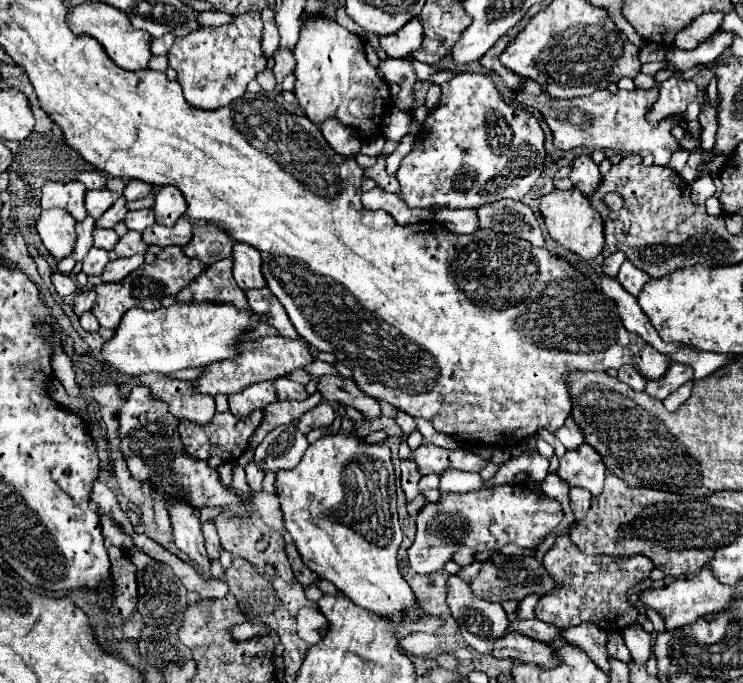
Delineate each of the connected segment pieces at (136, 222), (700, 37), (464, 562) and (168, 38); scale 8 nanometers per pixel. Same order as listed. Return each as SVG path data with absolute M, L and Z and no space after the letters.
M152 208L148 210L130 210L124 224L128 226L128 230L136 230L136 232L144 232L144 228L152 226L156 220L154 220L154 212Z
M710 12L710 14L704 14L704 16L698 16L688 28L680 30L676 34L676 38L684 38L684 42L688 42L688 50L694 50L700 42L704 42L706 38L710 38L722 24L722 18L724 14L720 12Z
M458 546L458 549L453 556L453 561L459 564L461 567L464 567L474 562L475 554L476 551L468 548L467 546Z
M164 34L164 36L152 40L150 50L152 50L152 54L166 54L170 50L170 44L172 42L174 42L174 36L172 34Z

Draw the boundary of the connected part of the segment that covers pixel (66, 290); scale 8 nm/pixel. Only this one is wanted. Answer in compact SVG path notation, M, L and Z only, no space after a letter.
M54 272L54 276L52 276L52 284L54 284L56 292L58 292L62 298L74 294L76 288L78 288L76 282L74 282L74 278L70 278L70 276L62 274L62 272Z

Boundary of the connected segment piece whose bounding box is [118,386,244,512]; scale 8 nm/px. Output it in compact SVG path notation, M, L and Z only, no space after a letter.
M136 386L126 404L118 414L120 422L120 450L128 460L130 472L138 480L152 480L164 496L188 496L192 506L218 508L218 510L236 510L244 506L242 498L232 494L220 484L220 476L204 460L192 458L182 450L182 440L178 434L178 418L168 412L168 404L152 398L150 388Z

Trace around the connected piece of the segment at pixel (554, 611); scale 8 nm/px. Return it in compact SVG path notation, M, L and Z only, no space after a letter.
M560 536L556 544L544 554L544 568L556 580L556 588L542 596L536 604L536 618L548 622L560 630L578 626L582 622L592 622L598 628L612 632L622 630L636 622L638 610L628 602L628 590L638 586L650 576L654 568L646 556L588 556L578 552L576 544L572 544L570 536Z

